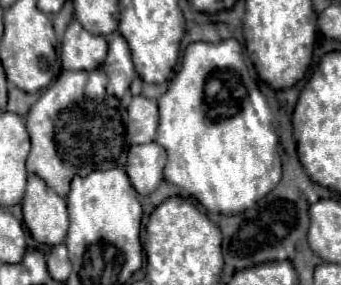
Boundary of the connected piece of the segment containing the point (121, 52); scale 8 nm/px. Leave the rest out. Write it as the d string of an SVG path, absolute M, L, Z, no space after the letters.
M116 34L108 46L110 46L108 58L102 68L110 80L110 86L108 86L110 94L114 94L116 98L122 98L124 92L130 88L130 82L136 74L132 56L130 56L130 48L128 48L126 40L122 40L120 34Z

